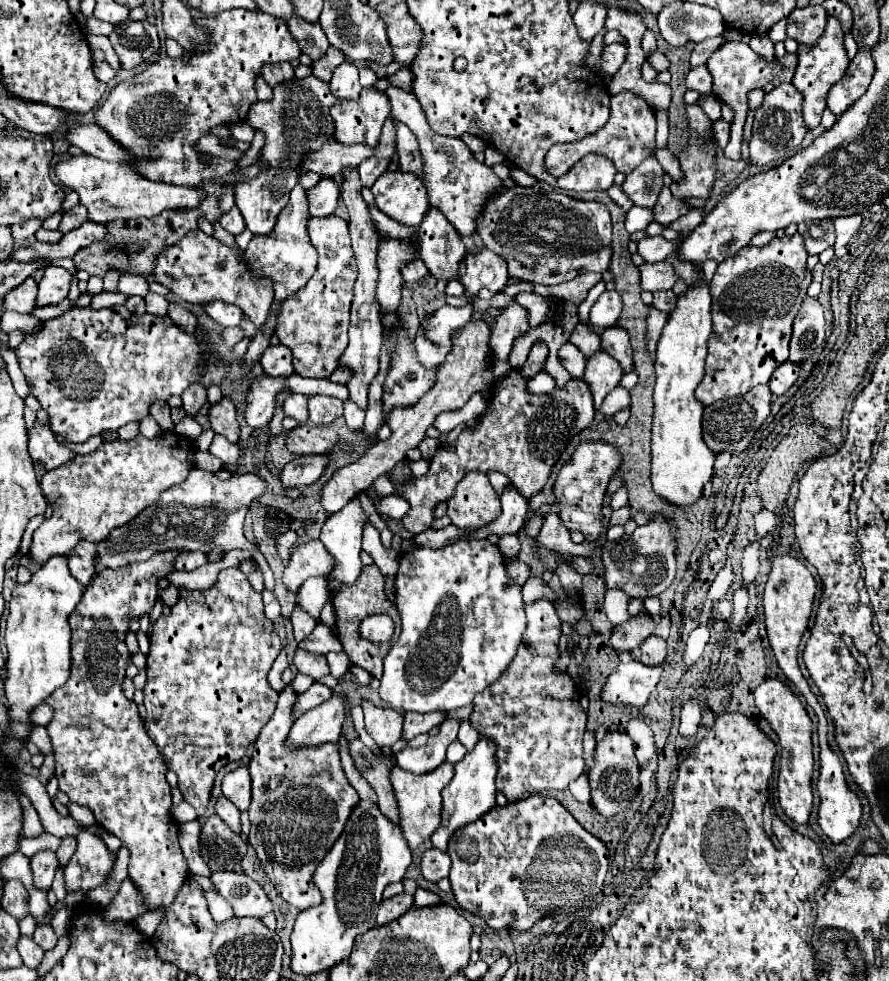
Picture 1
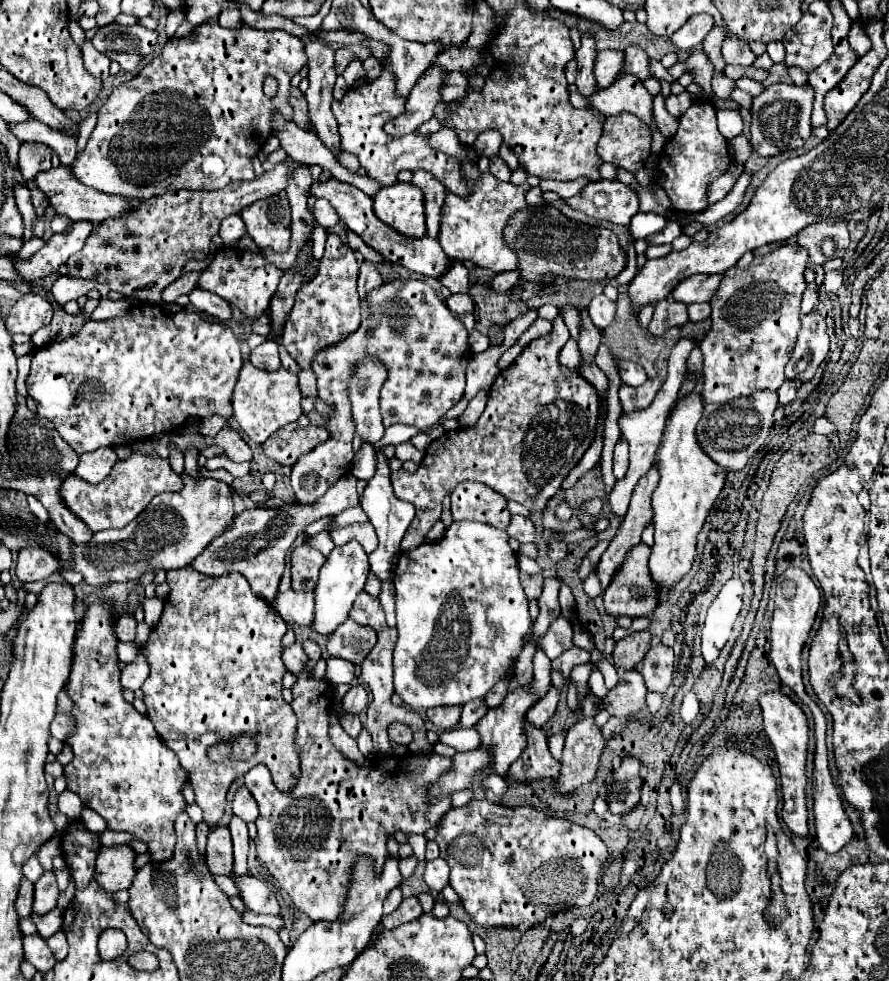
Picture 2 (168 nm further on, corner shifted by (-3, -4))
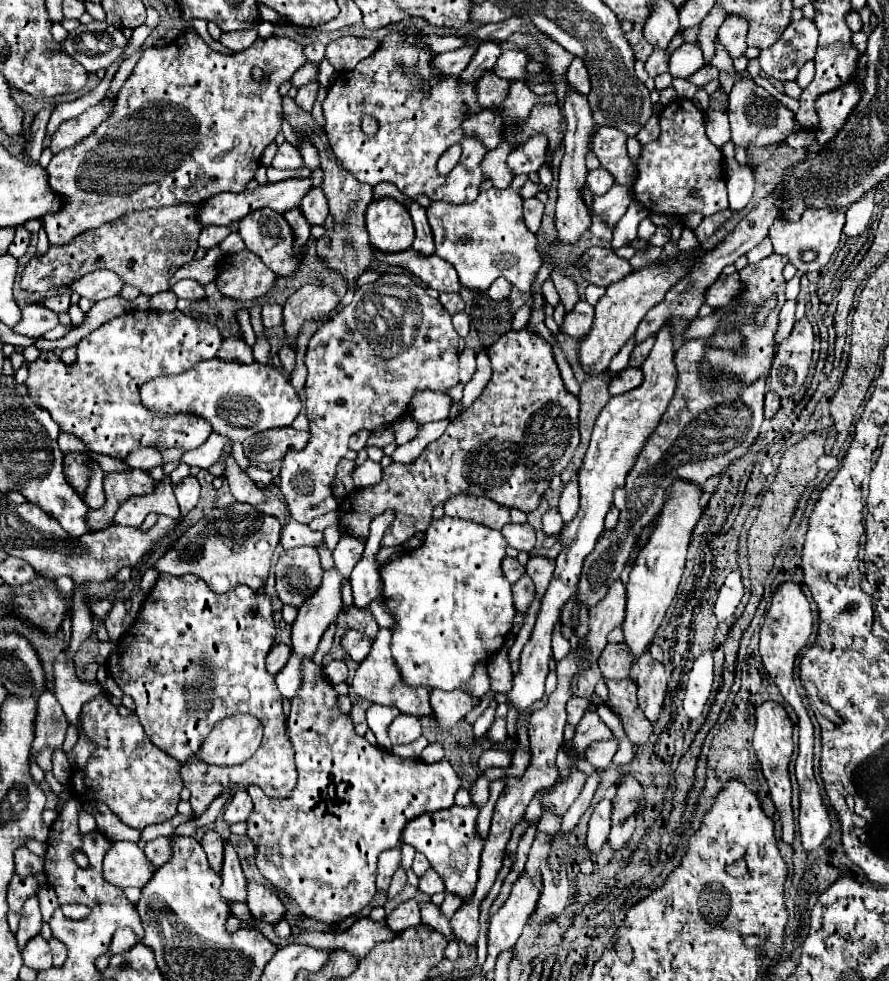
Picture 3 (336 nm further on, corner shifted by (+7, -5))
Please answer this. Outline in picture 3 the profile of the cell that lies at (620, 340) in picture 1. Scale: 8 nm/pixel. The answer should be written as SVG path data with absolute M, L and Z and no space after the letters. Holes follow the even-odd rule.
M624 368L622 372L618 372L612 382L610 382L610 394L616 396L616 394L624 394L624 392L630 392L634 390L638 384L642 384L642 370L640 368Z

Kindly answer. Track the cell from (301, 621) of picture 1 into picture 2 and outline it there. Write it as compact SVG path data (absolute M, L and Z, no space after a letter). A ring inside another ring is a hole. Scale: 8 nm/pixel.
M316 641L302 643L308 665L298 675L296 685L292 687L294 701L292 709L298 717L298 737L296 745L300 749L302 759L302 775L300 783L292 793L282 793L272 785L270 773L264 765L252 767L244 775L244 785L250 789L260 807L260 817L256 819L258 835L254 839L258 855L262 863L268 867L272 877L280 883L280 887L290 895L294 905L306 913L314 921L336 921L340 913L344 913L344 897L348 895L348 885L352 881L354 865L360 857L368 857L374 863L374 873L380 877L380 869L384 869L384 861L388 857L386 841L394 837L398 831L404 835L426 833L436 825L436 821L452 807L452 797L428 797L428 785L438 781L448 769L452 769L450 757L436 757L436 753L406 753L392 757L374 757L370 767L362 767L350 759L346 759L330 741L330 703L334 697L332 683L326 679L314 679L312 671L320 659L320 645Z

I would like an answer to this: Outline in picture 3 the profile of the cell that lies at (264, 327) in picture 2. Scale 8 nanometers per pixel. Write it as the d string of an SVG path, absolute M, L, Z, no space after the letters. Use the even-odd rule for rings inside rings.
M264 306L262 308L262 322L266 328L282 324L282 308L280 306Z

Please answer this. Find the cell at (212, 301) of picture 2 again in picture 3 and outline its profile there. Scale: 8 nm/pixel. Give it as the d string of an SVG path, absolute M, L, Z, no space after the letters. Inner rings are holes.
M180 280L172 292L178 296L178 298L186 298L186 300L204 300L206 298L206 292L204 292L204 286L200 286L196 280Z

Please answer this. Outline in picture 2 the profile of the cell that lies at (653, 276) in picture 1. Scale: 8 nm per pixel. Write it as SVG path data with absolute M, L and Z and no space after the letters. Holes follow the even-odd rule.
M692 275L676 285L672 297L680 303L710 303L724 275Z

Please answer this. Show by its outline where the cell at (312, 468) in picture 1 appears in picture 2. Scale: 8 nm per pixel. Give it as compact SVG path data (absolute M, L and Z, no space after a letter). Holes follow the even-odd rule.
M396 279L386 281L380 289L372 289L362 301L362 323L356 333L344 337L344 341L332 345L332 349L322 349L320 355L316 355L316 361L312 361L312 371L318 377L318 397L332 407L332 413L326 417L326 429L330 433L328 441L316 445L312 453L300 457L292 467L292 489L302 505L320 499L340 477L350 473L356 427L348 397L348 381L358 363L368 357L378 359L388 371L380 393L384 427L394 423L414 425L430 439L436 439L444 435L440 419L464 395L464 375L472 351L464 323L450 313L446 303L426 281Z

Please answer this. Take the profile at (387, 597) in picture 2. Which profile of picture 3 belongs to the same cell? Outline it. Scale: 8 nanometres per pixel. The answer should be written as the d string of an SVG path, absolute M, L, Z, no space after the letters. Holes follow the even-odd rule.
M382 628L378 632L378 636L374 638L372 650L370 654L360 662L354 678L352 678L352 694L364 700L370 700L374 704L382 704L382 706L396 706L402 714L412 714L412 716L430 716L430 702L428 702L428 690L426 688L418 688L418 690L410 690L400 674L398 668L394 666L392 654L390 654L390 630Z

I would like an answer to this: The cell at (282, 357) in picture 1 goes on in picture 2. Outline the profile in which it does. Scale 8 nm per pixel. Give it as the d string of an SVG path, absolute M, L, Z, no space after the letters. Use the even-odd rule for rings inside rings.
M268 339L264 341L260 347L250 351L250 361L252 365L256 365L258 369L266 369L266 371L276 371L280 367L280 357L278 357L278 343Z

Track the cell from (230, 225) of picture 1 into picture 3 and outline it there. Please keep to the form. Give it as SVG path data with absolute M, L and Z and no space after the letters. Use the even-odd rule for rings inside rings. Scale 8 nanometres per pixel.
M206 226L200 234L198 244L208 250L208 248L216 246L218 242L222 242L230 232L232 232L232 228L228 228L228 226Z

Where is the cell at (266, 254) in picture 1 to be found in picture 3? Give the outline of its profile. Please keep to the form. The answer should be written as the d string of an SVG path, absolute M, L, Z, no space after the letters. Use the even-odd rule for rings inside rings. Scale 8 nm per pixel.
M284 142L282 146L278 146L278 152L272 160L272 166L278 170L300 170L300 168L304 168L304 160L292 144Z

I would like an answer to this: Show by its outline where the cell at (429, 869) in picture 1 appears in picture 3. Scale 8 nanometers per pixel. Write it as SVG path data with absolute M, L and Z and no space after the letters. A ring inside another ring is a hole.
M428 868L420 878L418 878L418 890L426 892L426 894L436 894L436 892L444 892L444 886L442 886L442 878L438 878L438 874Z

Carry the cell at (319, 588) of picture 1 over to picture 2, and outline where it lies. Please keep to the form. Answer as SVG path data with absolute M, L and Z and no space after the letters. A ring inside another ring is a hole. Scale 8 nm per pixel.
M292 589L286 593L278 593L278 597L274 599L274 607L286 623L310 627L314 617L314 593L296 593Z

